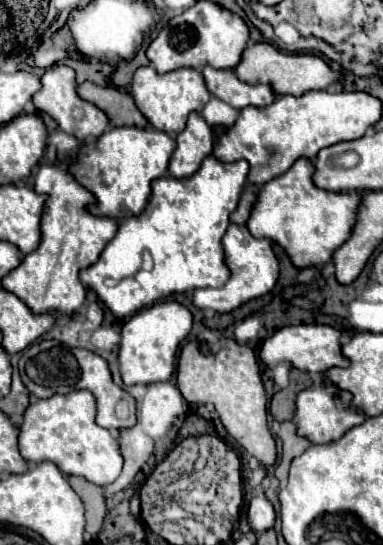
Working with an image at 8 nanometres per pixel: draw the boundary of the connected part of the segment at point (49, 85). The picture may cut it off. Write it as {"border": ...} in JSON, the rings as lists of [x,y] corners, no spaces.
{"border":[[[52,66],[40,76],[42,88],[34,94],[32,104],[36,106],[38,112],[44,112],[52,116],[58,122],[58,128],[66,134],[76,136],[78,140],[84,138],[98,138],[106,128],[108,128],[108,116],[100,112],[94,104],[88,104],[76,96],[76,82],[74,82],[74,70],[68,66]]]}

